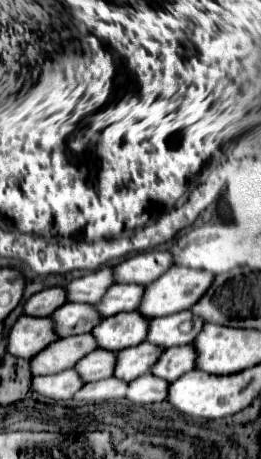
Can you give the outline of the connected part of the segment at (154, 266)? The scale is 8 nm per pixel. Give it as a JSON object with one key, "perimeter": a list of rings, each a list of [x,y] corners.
{"perimeter":[[[168,251],[138,253],[134,257],[124,259],[122,263],[118,263],[114,267],[114,281],[148,285],[172,265],[174,265],[174,261],[172,261],[172,255],[168,255]]]}

